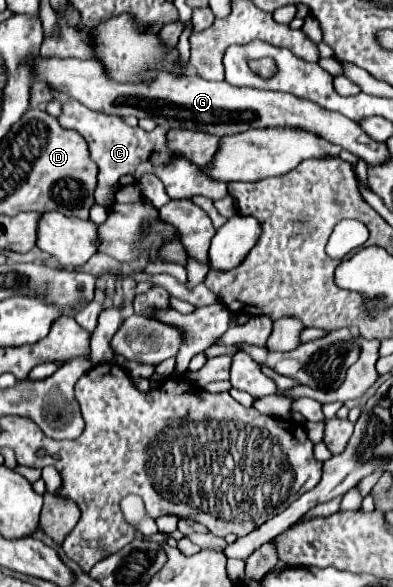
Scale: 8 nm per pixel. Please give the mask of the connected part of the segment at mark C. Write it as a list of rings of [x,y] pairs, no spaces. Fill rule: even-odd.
[[[69,99],[63,105],[63,115],[59,117],[59,123],[65,129],[75,129],[89,145],[91,159],[99,167],[99,183],[95,189],[95,201],[103,207],[109,207],[113,203],[113,195],[119,187],[135,183],[143,173],[155,173],[171,199],[191,199],[195,195],[205,195],[215,201],[228,195],[227,184],[211,181],[199,167],[195,167],[189,159],[175,155],[167,147],[165,129],[157,127],[151,133],[143,131],[141,127],[129,127],[123,117],[113,117],[107,113],[97,113],[87,107],[83,107],[79,101]]]

